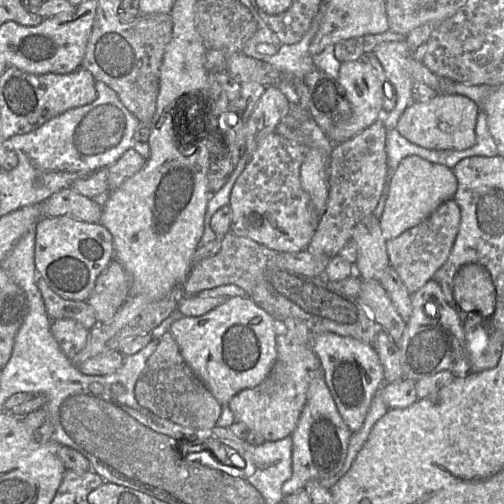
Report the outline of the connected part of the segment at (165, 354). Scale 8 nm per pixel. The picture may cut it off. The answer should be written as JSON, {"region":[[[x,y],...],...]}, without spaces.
{"region":[[[167,330],[140,373],[134,396],[138,404],[152,414],[193,429],[216,426],[221,414],[220,404],[184,361],[173,335]]]}

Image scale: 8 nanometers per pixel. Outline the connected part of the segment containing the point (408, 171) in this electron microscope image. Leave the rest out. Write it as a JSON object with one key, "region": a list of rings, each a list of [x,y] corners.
{"region":[[[415,155],[402,159],[392,174],[384,211],[379,218],[384,239],[386,241],[395,239],[417,226],[441,204],[453,199],[457,187],[457,179],[451,169],[430,163]]]}

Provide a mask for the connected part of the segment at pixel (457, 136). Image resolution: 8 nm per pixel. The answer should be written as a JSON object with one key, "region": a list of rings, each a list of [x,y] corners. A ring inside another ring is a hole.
{"region":[[[437,94],[428,102],[414,102],[401,115],[396,129],[411,143],[435,151],[461,151],[476,142],[475,127],[480,107],[471,99],[458,94]]]}

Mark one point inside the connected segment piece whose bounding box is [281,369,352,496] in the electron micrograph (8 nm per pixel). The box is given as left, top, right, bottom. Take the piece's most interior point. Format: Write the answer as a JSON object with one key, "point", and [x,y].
{"point":[320,440]}

